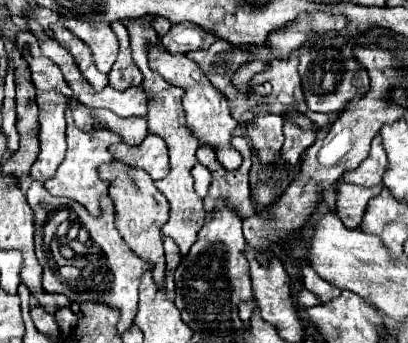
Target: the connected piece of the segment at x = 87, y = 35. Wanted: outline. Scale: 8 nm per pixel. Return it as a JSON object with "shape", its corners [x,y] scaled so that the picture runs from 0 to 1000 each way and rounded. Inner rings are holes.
{"shape":[[[162,55],[157,73],[225,143],[240,207],[270,213],[289,160],[289,114],[279,90],[270,85],[270,73],[265,67],[206,67],[191,55]]]}

